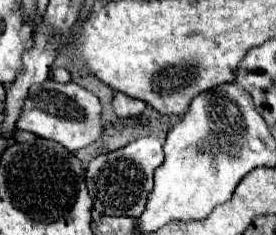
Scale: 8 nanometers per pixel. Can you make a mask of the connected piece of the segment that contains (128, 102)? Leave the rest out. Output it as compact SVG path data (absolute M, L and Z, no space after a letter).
M115 93L115 97L113 97L113 109L119 117L137 117L143 113L145 107L147 107L147 103L133 99L125 93Z

